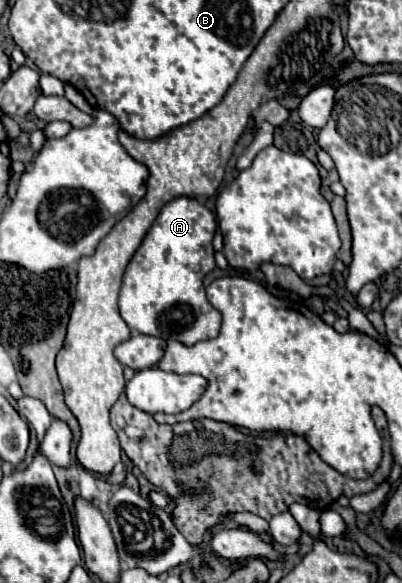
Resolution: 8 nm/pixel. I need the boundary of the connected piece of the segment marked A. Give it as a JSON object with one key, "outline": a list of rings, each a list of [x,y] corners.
{"outline":[[[177,197],[161,209],[159,217],[153,223],[153,229],[145,235],[139,251],[133,255],[133,261],[129,261],[129,267],[123,277],[123,287],[119,295],[119,311],[125,323],[133,331],[163,337],[163,339],[175,339],[185,345],[213,339],[219,333],[223,317],[207,301],[205,289],[203,289],[203,277],[215,269],[215,257],[213,257],[215,251],[211,245],[215,229],[217,229],[215,215],[193,197]]]}

